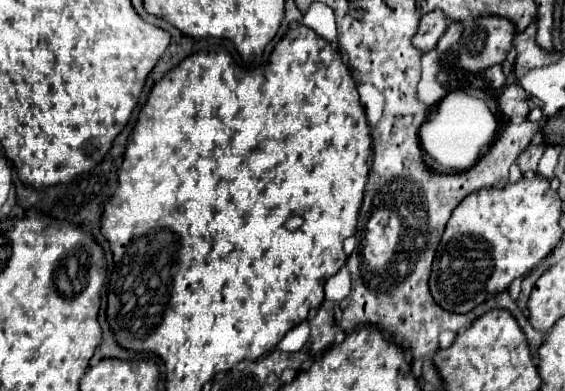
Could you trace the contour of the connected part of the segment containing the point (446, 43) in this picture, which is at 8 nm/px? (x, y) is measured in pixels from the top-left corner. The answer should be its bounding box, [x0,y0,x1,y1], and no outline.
[438,21,464,53]

